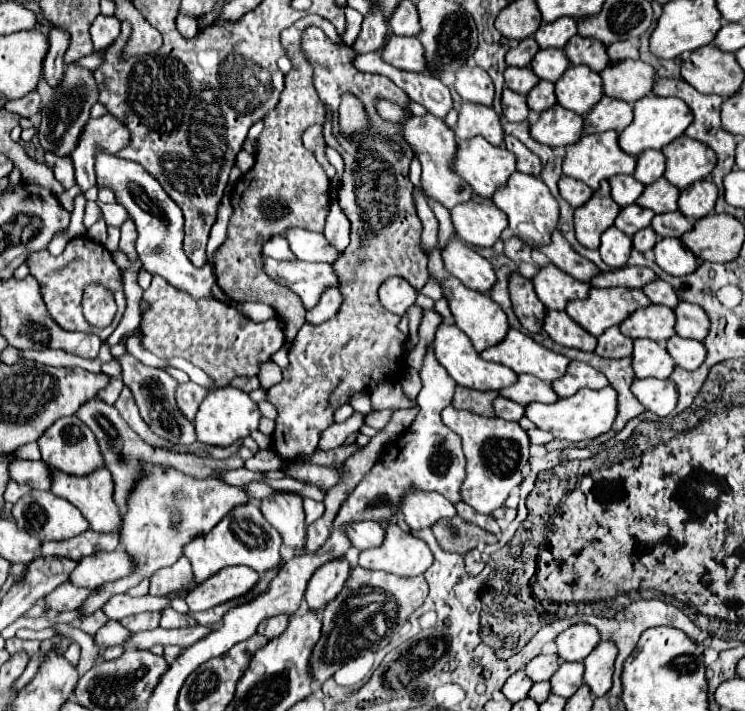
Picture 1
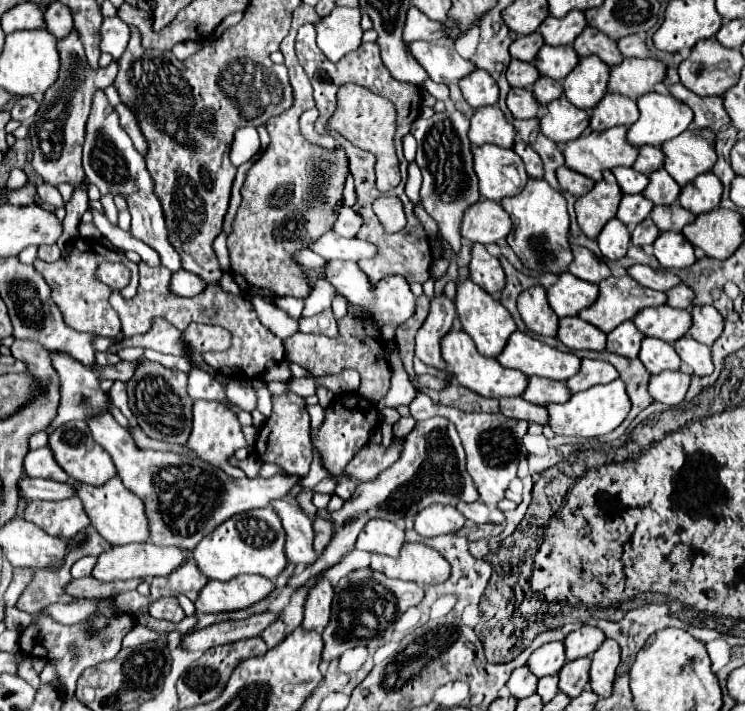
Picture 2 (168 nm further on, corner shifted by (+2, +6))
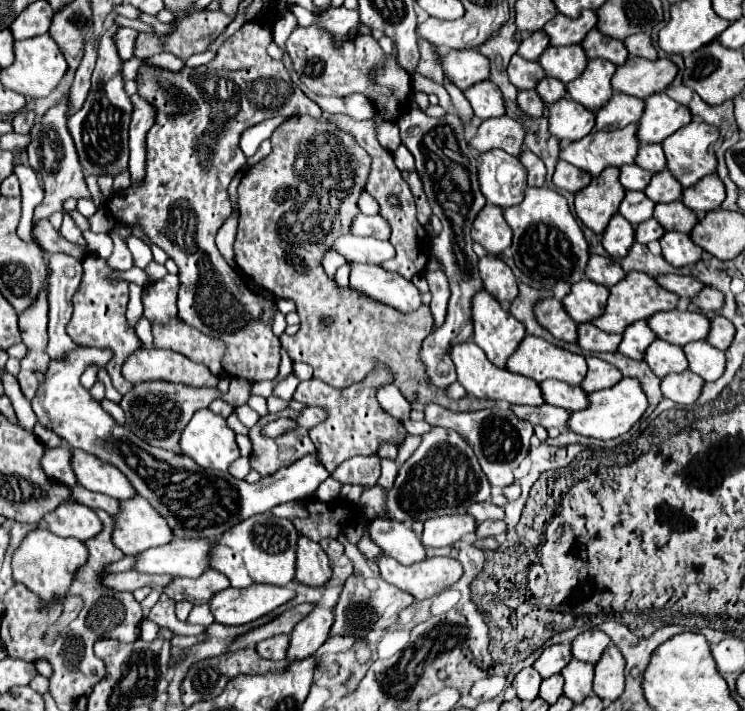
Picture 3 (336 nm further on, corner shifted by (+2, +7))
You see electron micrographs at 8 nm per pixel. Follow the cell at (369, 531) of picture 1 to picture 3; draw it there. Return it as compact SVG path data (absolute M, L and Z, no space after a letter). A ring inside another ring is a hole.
M376 518L368 526L372 542L386 554L398 560L400 564L414 564L426 558L422 542L416 534L398 520Z

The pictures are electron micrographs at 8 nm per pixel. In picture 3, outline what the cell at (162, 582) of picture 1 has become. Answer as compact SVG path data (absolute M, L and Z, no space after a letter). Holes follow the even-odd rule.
M206 570L206 574L198 578L174 578L170 586L166 586L164 594L174 598L176 602L188 600L192 604L206 604L216 592L228 588L230 582L224 574L216 570Z

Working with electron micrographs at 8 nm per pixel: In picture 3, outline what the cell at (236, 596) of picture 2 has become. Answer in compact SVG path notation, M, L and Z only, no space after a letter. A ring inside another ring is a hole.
M296 581L280 587L248 586L246 590L226 588L214 594L210 600L210 612L220 624L246 624L292 600L294 594Z

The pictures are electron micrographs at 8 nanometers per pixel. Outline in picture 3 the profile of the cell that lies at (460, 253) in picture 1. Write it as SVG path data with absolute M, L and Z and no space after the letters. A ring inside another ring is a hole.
M482 256L478 260L478 270L482 274L484 288L498 300L498 302L512 302L518 294L518 282L512 274L510 266L504 264L498 256Z

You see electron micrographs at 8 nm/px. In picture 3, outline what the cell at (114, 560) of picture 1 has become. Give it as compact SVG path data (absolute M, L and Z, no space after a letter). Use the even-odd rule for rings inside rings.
M174 538L166 546L154 546L136 556L136 572L196 578L208 568L210 540Z

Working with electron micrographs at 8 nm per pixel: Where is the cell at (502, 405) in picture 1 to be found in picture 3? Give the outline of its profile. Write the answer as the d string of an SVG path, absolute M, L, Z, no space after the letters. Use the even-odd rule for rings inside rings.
M542 404L542 406L510 406L510 410L522 418L528 420L532 424L538 424L542 428L564 428L566 420L568 420L568 410L550 406L550 404Z

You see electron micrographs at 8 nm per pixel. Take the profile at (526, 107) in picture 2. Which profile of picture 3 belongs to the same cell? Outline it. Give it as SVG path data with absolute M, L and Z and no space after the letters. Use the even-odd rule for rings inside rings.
M520 90L516 100L518 100L518 106L524 114L528 114L532 118L540 118L544 114L544 102L540 100L536 90Z

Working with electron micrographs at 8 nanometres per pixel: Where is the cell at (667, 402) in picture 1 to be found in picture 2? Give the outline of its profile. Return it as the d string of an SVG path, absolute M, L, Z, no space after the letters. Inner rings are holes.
M662 371L650 377L650 395L664 405L678 405L690 387L690 373Z

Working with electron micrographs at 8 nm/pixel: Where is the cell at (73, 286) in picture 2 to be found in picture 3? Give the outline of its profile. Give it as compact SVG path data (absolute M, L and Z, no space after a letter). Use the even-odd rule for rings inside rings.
M88 254L82 260L82 282L80 288L76 290L72 304L74 304L74 314L72 320L66 326L66 332L70 334L70 338L74 338L74 342L84 344L84 346L96 346L96 348L110 348L114 352L114 358L106 364L106 370L112 378L114 388L120 394L126 394L132 384L128 380L124 380L124 376L120 374L120 368L124 364L124 360L138 350L142 344L138 340L138 336L134 334L134 330L130 328L128 320L126 320L126 304L129 301L129 282L126 280L110 280L110 274L114 272L108 262L96 254Z

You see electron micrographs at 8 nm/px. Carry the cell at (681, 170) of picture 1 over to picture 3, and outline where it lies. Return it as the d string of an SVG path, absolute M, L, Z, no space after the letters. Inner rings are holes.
M690 122L662 142L668 170L684 188L716 172L716 140L718 128L704 122Z

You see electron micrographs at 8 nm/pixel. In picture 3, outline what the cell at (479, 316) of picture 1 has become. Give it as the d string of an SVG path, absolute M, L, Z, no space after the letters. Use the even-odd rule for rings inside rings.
M478 290L478 294L474 294L472 322L474 342L484 350L494 366L504 368L508 356L526 336L524 326L486 290Z

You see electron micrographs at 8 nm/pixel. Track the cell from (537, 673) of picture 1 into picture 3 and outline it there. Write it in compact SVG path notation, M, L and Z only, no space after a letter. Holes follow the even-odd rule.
M552 644L544 648L540 658L534 662L534 670L538 670L542 678L548 678L552 674L558 674L570 662L570 658L572 656L568 644Z

